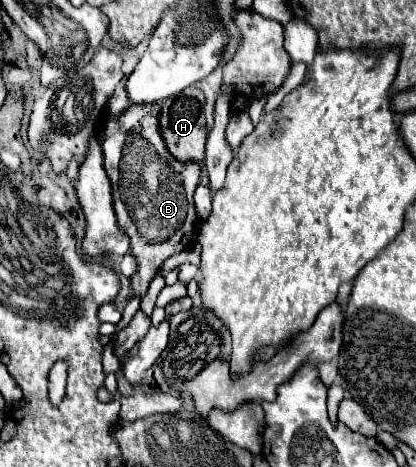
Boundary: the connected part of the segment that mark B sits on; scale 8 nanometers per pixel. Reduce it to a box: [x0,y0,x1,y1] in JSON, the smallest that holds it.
[101,105,201,299]

